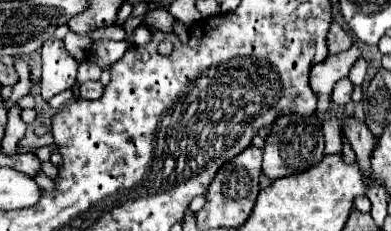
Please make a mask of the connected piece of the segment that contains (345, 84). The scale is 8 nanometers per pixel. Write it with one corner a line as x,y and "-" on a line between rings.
344,77
342,81
338,81
338,85
334,85
332,101
336,105
346,105
350,101
350,93
352,93
352,83
350,83
348,77

